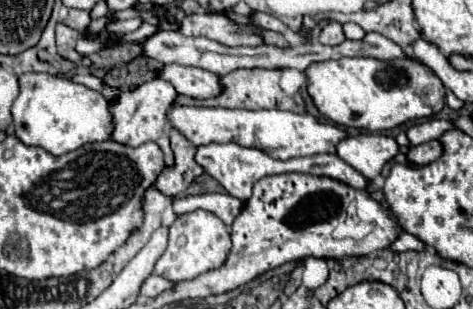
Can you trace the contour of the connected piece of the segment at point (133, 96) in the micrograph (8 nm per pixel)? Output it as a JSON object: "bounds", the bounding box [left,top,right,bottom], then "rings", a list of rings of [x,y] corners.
{"bounds":[108,78,176,166],"rings":[[[160,78],[144,82],[134,90],[120,92],[112,102],[108,102],[110,116],[112,116],[112,122],[114,122],[114,130],[110,134],[110,140],[114,140],[118,144],[124,144],[124,146],[132,146],[132,148],[152,140],[162,148],[165,166],[172,166],[172,152],[170,152],[168,132],[164,130],[164,126],[168,126],[166,110],[172,106],[174,98],[176,98],[174,86],[166,80],[160,80]]]}

